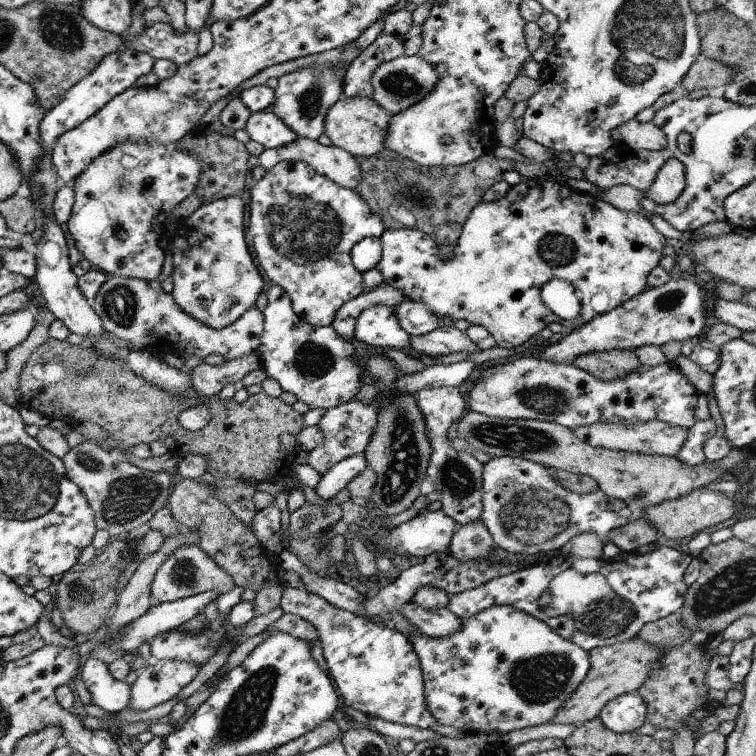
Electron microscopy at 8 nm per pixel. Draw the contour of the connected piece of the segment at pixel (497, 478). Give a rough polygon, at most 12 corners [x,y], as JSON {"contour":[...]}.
{"contour":[[530,460],[483,464],[495,547],[549,555],[629,521],[599,488],[573,493]]}

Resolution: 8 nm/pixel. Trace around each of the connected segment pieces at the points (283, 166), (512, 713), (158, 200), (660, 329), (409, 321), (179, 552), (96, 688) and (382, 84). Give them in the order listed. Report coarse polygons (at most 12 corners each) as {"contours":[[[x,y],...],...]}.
{"contours":[[[276,162],[249,190],[255,264],[311,326],[364,291],[381,220]],[[491,605],[405,632],[438,724],[549,723],[589,653]],[[117,144],[71,181],[92,268],[155,281],[199,160]],[[678,274],[539,350],[539,359],[700,339],[705,292]],[[403,301],[394,307],[399,326],[409,336],[437,328],[421,302]],[[179,546],[150,584],[152,602],[207,590],[233,579],[198,546]],[[88,658],[79,678],[91,704],[107,713],[129,706],[130,685]],[[401,55],[371,72],[371,98],[395,114],[435,86],[420,56]]]}

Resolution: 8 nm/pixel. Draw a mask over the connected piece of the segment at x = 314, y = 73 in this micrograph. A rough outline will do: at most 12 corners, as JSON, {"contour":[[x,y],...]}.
{"contour":[[342,64],[276,78],[270,111],[316,140],[342,94]]}

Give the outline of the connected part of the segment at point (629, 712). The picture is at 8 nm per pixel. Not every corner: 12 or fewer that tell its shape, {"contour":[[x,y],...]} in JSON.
{"contour":[[637,691],[609,700],[599,711],[605,728],[635,732],[646,722]]}

